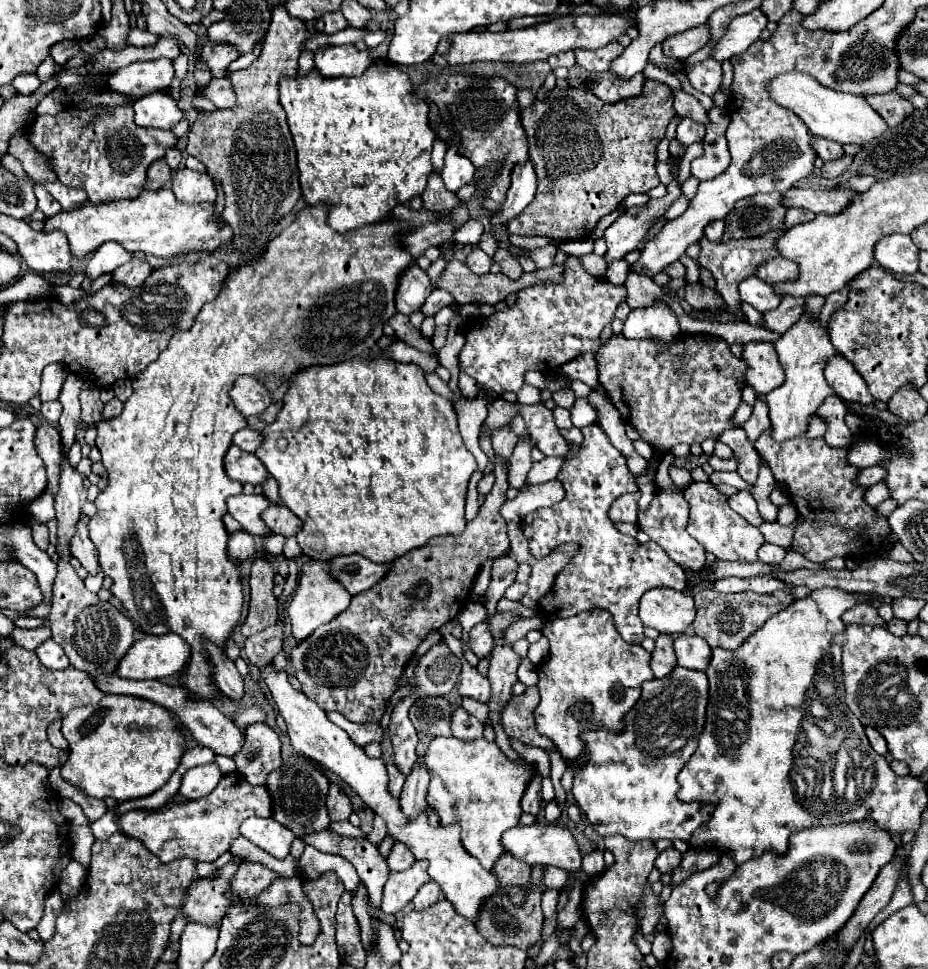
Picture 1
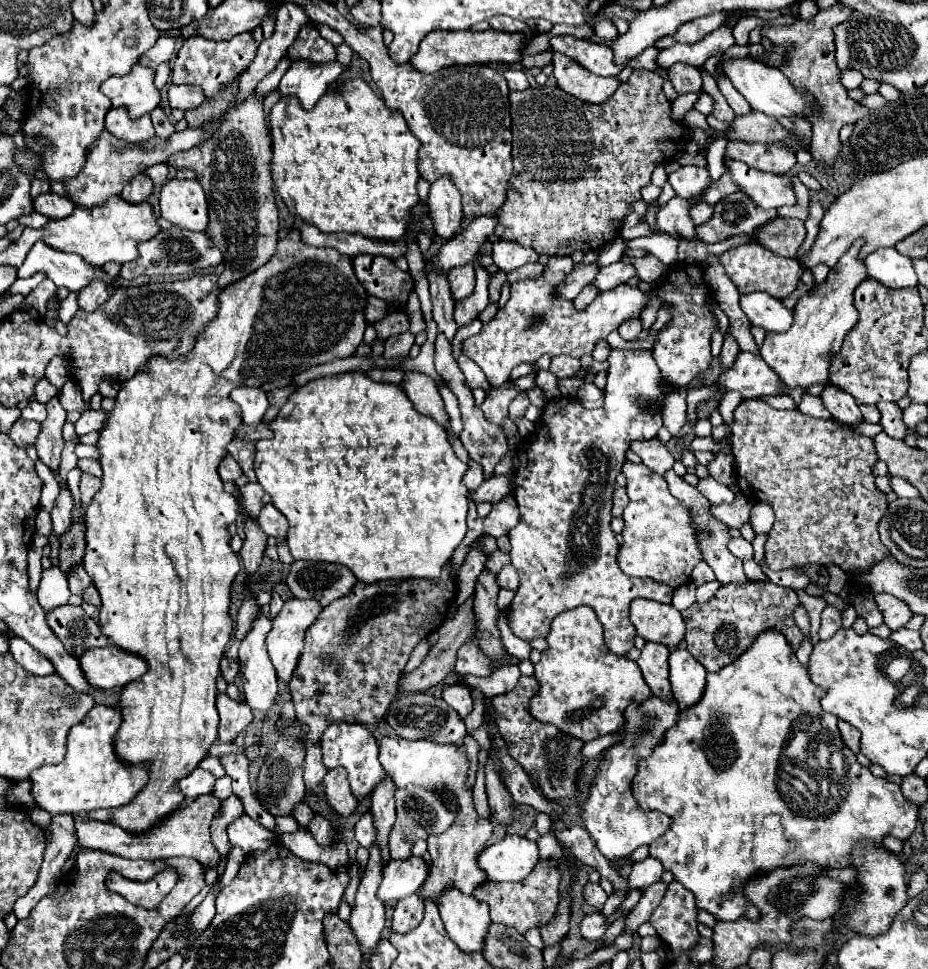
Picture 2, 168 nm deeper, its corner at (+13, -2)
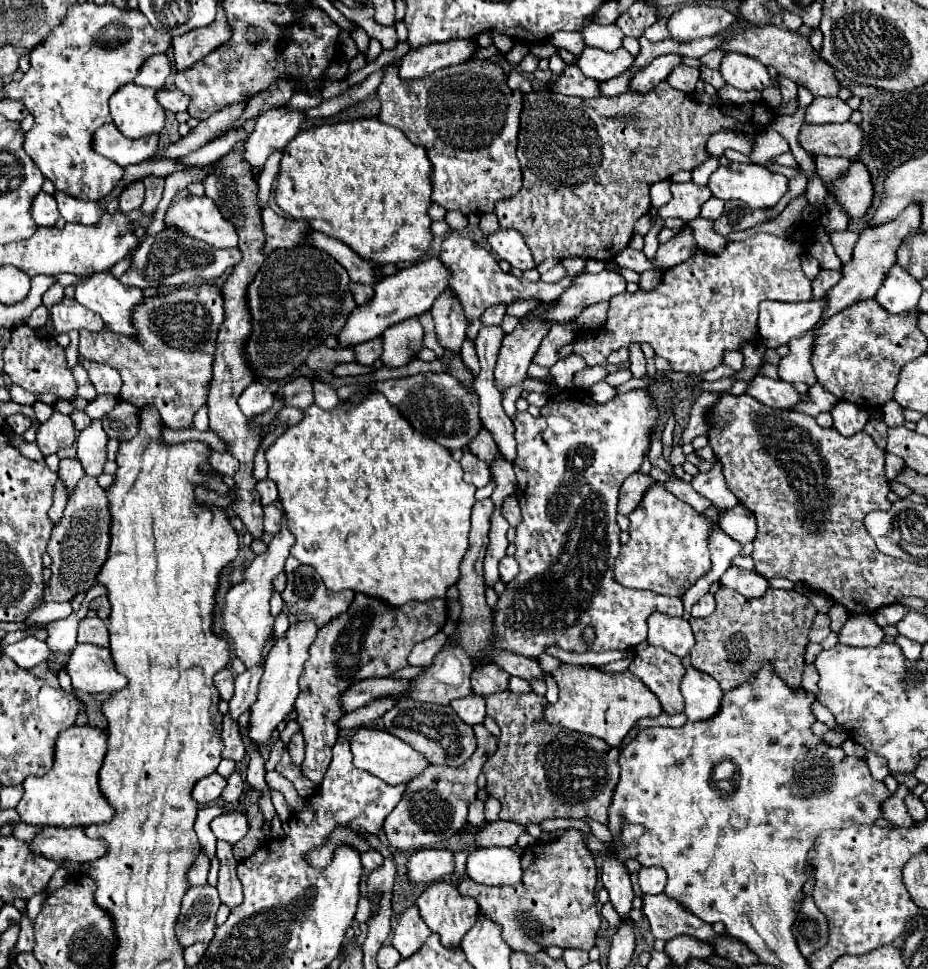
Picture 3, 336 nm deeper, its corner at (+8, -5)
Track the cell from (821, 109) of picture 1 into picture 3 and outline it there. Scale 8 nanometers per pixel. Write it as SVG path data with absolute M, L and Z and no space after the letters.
M728 52L722 58L720 74L726 80L726 84L740 88L740 90L762 92L764 88L768 88L772 84L770 74L762 62L756 62L754 58L748 58L748 56L736 54L736 52Z

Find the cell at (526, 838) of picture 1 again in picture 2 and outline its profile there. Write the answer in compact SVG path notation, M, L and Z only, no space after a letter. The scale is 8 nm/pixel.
M507 835L499 843L483 849L479 853L479 869L483 869L487 873L489 881L511 881L511 883L523 881L531 873L531 869L535 867L537 861L539 861L537 845L519 835Z

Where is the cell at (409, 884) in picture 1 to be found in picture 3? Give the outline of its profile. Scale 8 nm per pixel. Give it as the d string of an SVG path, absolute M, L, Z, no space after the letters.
M424 848L410 856L406 864L406 878L412 886L430 884L454 870L454 856L448 850Z

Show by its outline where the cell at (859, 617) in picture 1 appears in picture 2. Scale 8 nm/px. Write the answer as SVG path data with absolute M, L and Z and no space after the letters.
M827 605L823 609L823 613L821 613L821 629L819 629L821 641L829 639L839 627L841 627L841 611L831 607L831 605Z

